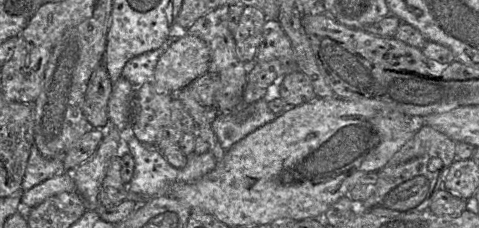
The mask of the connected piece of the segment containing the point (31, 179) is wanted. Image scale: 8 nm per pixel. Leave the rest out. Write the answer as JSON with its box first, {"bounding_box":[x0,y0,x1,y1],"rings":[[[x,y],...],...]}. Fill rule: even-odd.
{"bounding_box":[22,144,65,191],"rings":[[[33,144],[22,179],[22,191],[29,190],[49,178],[65,173],[64,156],[65,154],[59,154],[52,159],[45,159]]]}

